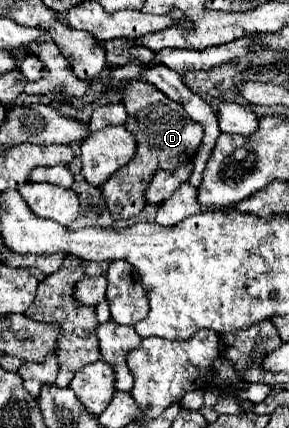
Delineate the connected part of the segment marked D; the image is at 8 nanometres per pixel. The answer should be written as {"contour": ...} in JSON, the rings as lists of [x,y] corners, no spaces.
{"contour":[[[122,81],[116,87],[106,87],[108,93],[118,93],[122,103],[128,111],[128,121],[124,123],[130,133],[136,137],[136,155],[130,159],[114,177],[110,177],[102,185],[102,195],[106,197],[106,203],[110,207],[110,213],[116,219],[126,219],[132,215],[138,215],[144,207],[142,193],[146,189],[146,183],[154,175],[156,169],[176,169],[180,163],[194,159],[204,129],[198,121],[194,121],[180,103],[166,97],[160,89],[156,89],[152,83],[146,81]]]}

